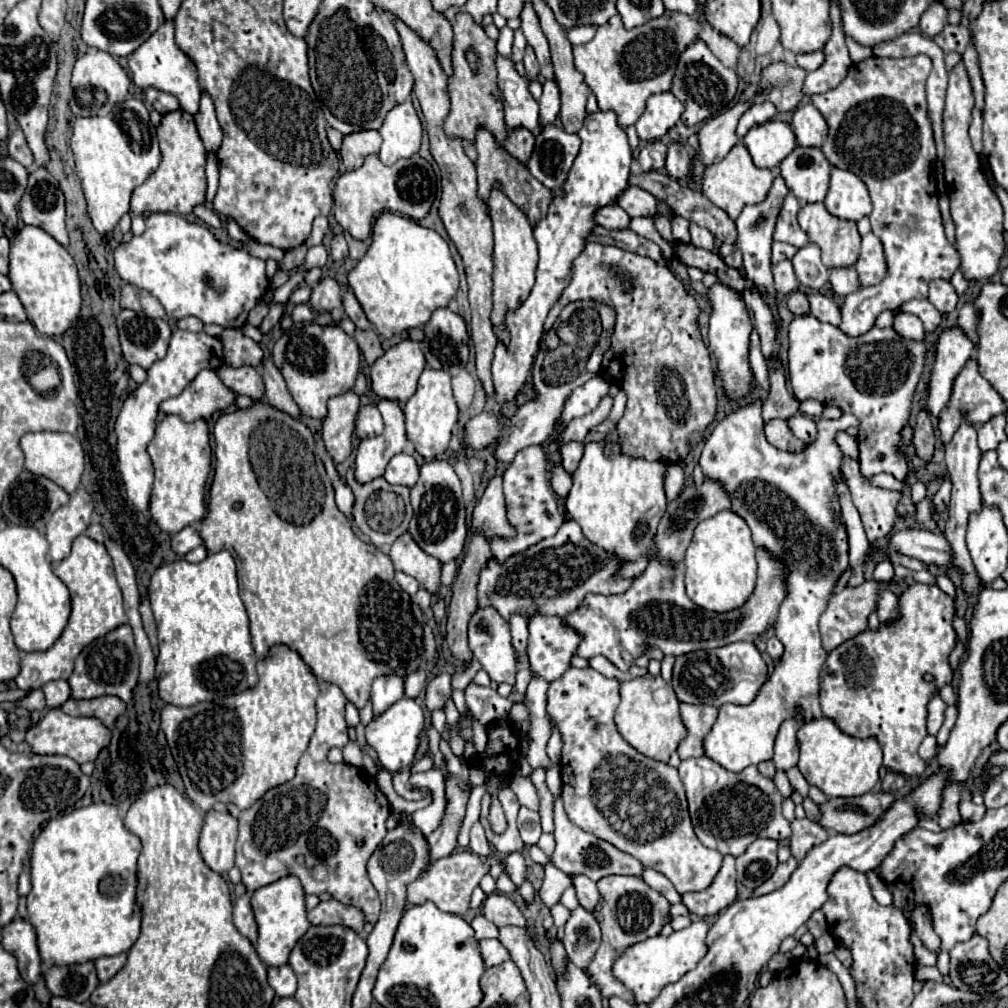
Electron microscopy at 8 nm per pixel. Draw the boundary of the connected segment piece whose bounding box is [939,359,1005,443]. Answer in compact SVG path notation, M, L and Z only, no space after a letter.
M969 359L965 369L959 373L959 377L955 379L955 387L953 387L953 395L951 395L951 401L947 405L947 409L943 409L941 417L939 417L939 431L941 431L941 439L943 443L949 443L949 439L953 437L953 433L957 431L961 419L969 419L973 421L977 427L983 425L985 421L989 421L991 417L1003 413L1005 409L1005 403L1003 399L999 397L999 393L979 375L977 371L977 361L975 359Z

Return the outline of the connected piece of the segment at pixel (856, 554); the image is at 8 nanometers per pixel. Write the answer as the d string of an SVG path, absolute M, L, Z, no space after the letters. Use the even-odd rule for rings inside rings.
M839 483L837 491L839 491L839 499L841 499L843 521L845 521L845 527L847 527L847 533L849 533L849 563L851 563L851 569L853 569L853 575L851 575L847 587L857 587L865 581L863 579L863 563L865 563L865 553L869 549L869 541L865 537L861 517L851 503L849 487L845 483Z

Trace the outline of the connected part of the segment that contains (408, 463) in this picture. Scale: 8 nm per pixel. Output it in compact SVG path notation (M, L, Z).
M399 453L389 461L385 471L385 481L391 485L413 487L413 483L417 483L417 475L419 475L419 465L415 457L407 453Z

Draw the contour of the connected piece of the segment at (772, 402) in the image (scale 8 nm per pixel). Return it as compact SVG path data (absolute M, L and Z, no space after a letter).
M783 369L769 373L771 379L771 393L767 397L767 401L763 403L763 421L771 421L771 419L787 419L791 415L795 415L799 411L799 401L787 391L785 387L785 375Z

